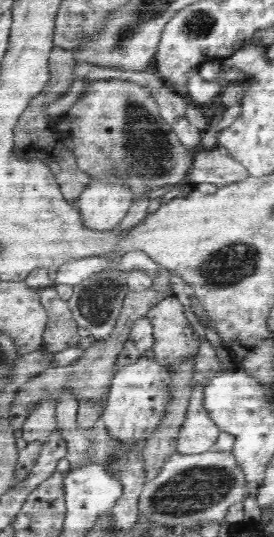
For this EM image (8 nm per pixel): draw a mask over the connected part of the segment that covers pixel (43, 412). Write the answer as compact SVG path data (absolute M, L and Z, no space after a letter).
M44 398L36 404L21 429L24 441L44 442L57 429L56 404L54 398Z

